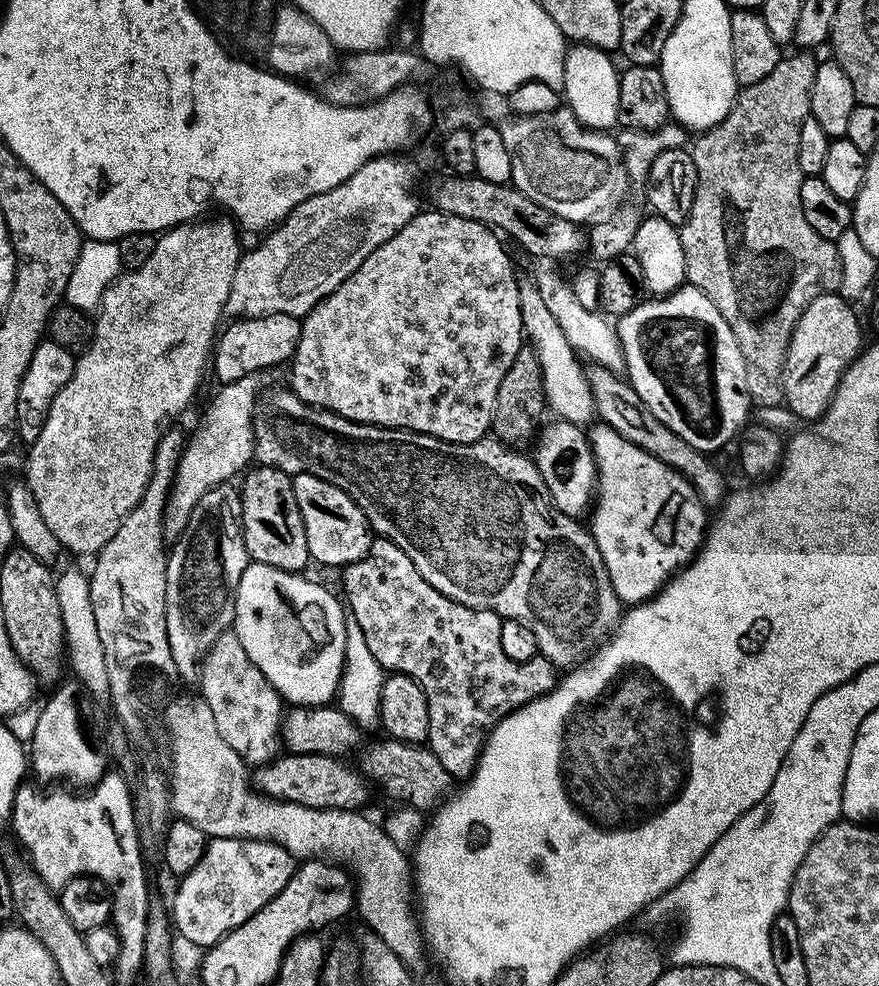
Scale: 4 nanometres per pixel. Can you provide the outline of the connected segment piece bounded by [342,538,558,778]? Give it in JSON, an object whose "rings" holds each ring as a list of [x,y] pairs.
{"rings":[[[383,538],[373,539],[372,545],[368,548],[368,553],[358,562],[343,565],[343,572],[344,596],[342,595],[342,600],[350,613],[350,620],[362,630],[362,635],[369,647],[370,654],[384,670],[392,674],[408,675],[414,682],[421,685],[421,690],[426,696],[427,709],[429,710],[429,734],[426,747],[434,754],[434,758],[438,758],[438,762],[442,762],[442,767],[454,778],[467,778],[472,775],[473,770],[476,769],[476,762],[480,758],[480,751],[484,749],[484,741],[488,739],[488,735],[492,732],[492,727],[498,721],[509,716],[516,708],[521,708],[523,704],[529,704],[534,698],[547,696],[548,692],[556,685],[558,669],[545,656],[537,654],[526,662],[514,662],[514,658],[506,658],[506,654],[502,651],[501,616],[494,614],[490,610],[478,610],[470,606],[456,604],[450,598],[446,598],[446,594],[434,590],[434,586],[430,586],[430,582],[426,582],[426,578],[422,578],[422,574],[418,574],[418,566],[414,566],[414,562],[410,562],[410,558],[406,558],[406,554],[402,554],[402,550],[394,542]]]}

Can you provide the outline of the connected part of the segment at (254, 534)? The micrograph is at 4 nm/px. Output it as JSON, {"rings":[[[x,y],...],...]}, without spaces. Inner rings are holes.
{"rings":[[[252,466],[243,473],[242,479],[244,484],[239,485],[242,498],[242,526],[249,561],[274,566],[278,570],[303,573],[304,567],[310,564],[310,557],[306,546],[306,526],[302,526],[302,510],[298,510],[298,498],[294,498],[292,477],[277,468]]]}

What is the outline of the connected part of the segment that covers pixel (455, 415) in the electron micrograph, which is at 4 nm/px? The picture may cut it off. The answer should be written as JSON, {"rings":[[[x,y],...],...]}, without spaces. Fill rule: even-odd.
{"rings":[[[417,211],[416,217],[406,222],[406,226],[402,226],[402,230],[394,234],[394,238],[382,242],[382,246],[378,246],[374,254],[370,254],[370,258],[366,258],[366,262],[362,262],[362,266],[358,266],[358,270],[354,270],[354,274],[350,274],[350,278],[346,278],[342,286],[338,286],[338,290],[318,302],[318,306],[311,308],[307,316],[303,317],[296,353],[290,361],[290,391],[314,408],[325,408],[359,424],[376,424],[380,428],[407,428],[409,432],[430,434],[451,444],[473,444],[489,435],[492,415],[496,409],[498,386],[502,386],[502,374],[510,370],[514,354],[518,354],[526,340],[520,309],[521,281],[516,280],[512,260],[508,257],[503,242],[499,240],[501,237],[489,225],[445,212],[427,211]]]}

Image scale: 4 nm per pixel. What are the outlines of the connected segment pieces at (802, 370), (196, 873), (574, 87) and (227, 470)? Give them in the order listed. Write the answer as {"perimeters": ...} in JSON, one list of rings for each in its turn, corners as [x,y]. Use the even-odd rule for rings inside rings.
{"perimeters":[[[[824,292],[814,298],[810,306],[806,306],[802,318],[798,318],[794,326],[778,387],[784,391],[786,407],[793,412],[797,421],[815,422],[824,415],[844,371],[862,351],[860,320],[852,308],[853,305],[839,294]]],[[[209,839],[198,866],[179,877],[171,923],[184,940],[207,950],[246,922],[286,886],[298,867],[291,852],[272,840]]],[[[576,44],[567,49],[564,58],[562,96],[568,109],[585,128],[612,130],[617,127],[620,72],[612,59],[609,53],[600,48],[592,48],[589,44]]],[[[243,376],[234,382],[223,385],[220,393],[212,400],[208,413],[204,416],[204,425],[196,432],[196,437],[185,445],[180,454],[180,465],[172,479],[172,488],[168,504],[164,507],[164,539],[174,542],[184,533],[198,498],[210,488],[227,484],[232,475],[243,473],[253,463],[256,454],[256,414],[258,395],[256,396],[256,376]]]]}

